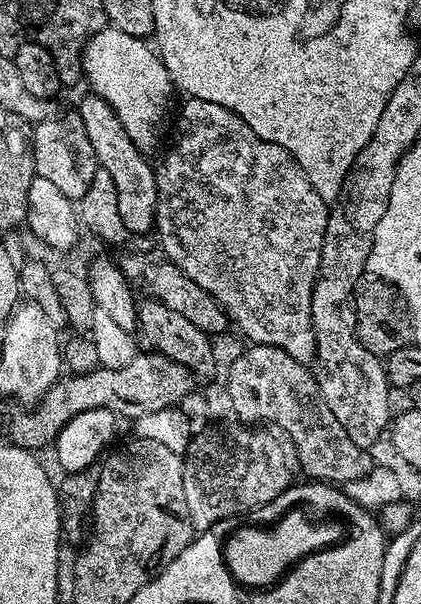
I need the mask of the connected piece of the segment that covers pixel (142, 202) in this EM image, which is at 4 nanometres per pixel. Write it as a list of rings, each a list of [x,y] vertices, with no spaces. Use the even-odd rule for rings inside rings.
[[[87,94],[87,97],[77,105],[77,111],[81,122],[85,122],[89,142],[93,142],[93,150],[97,154],[99,166],[105,170],[105,174],[109,174],[109,178],[113,178],[121,222],[127,227],[128,233],[150,233],[155,227],[155,207],[157,206],[157,182],[155,168],[150,164],[151,160],[133,144],[121,120],[105,98]]]

